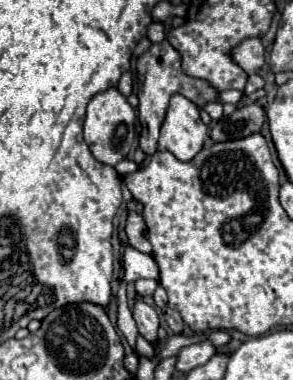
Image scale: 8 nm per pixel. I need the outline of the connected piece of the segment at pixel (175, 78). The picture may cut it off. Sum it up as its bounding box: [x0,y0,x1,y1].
[137,41,217,155]

